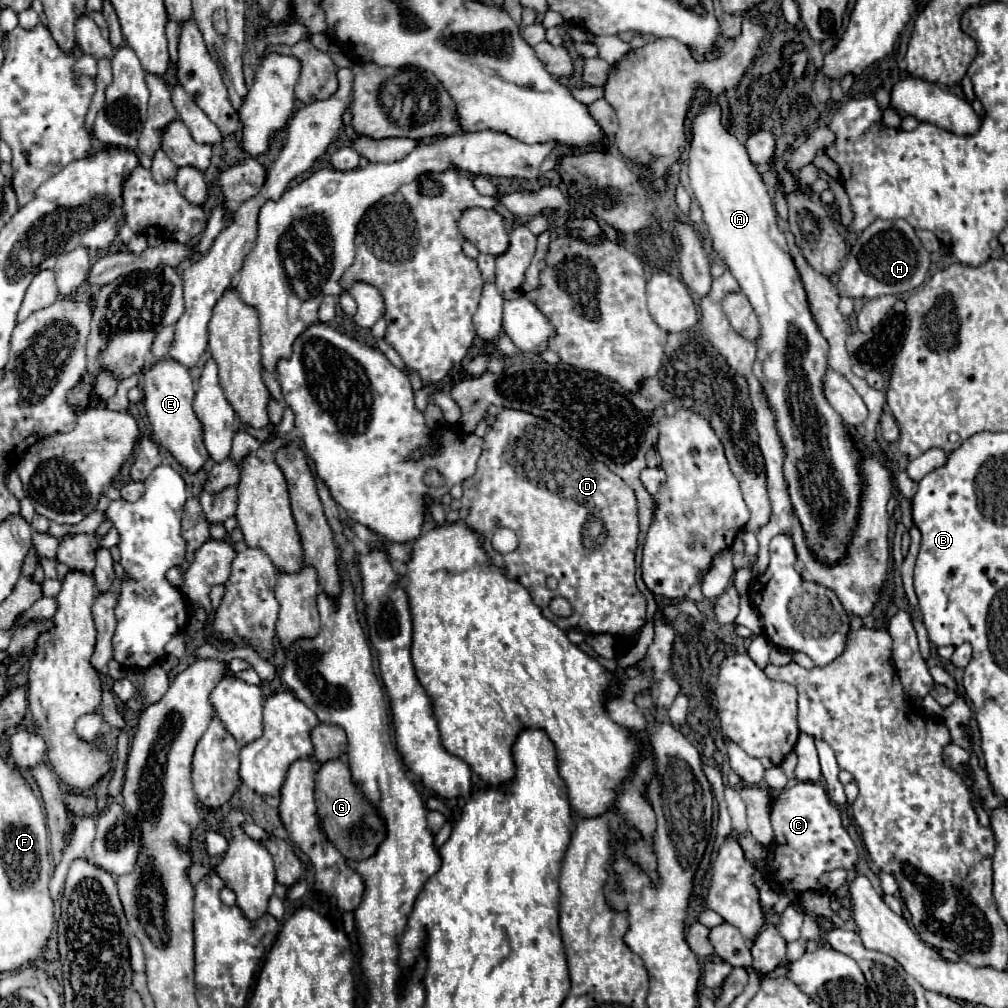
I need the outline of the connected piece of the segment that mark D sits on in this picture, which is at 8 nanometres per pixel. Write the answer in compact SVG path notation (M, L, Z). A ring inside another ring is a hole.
M502 410L488 434L484 436L484 450L478 460L478 470L472 478L462 482L462 508L460 520L484 536L484 550L490 556L494 566L500 566L506 578L520 582L532 594L532 600L540 606L542 614L554 622L564 632L580 630L584 634L610 634L616 638L616 646L626 648L640 634L640 628L646 624L646 598L636 586L636 548L638 548L638 508L634 490L616 476L608 466L594 464L590 452L566 436L560 428L554 428L532 414L520 410ZM534 446L542 446L540 456L536 458ZM550 448L552 458L546 458ZM496 528L510 528L516 532L520 544L510 554L498 554L490 540ZM546 578L556 578L558 586L550 590ZM554 596L562 596L572 604L574 614L570 618L554 618L548 610L548 602Z

